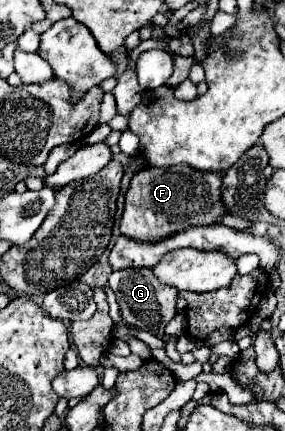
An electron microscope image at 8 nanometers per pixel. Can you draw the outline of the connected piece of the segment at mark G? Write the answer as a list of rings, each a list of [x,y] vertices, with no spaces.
[[[131,267],[131,269],[113,271],[109,275],[109,287],[115,291],[121,315],[129,325],[135,325],[139,329],[147,329],[147,331],[153,331],[155,335],[159,335],[159,333],[163,333],[167,321],[175,317],[177,289],[171,285],[163,285],[155,277],[153,269],[149,269],[149,267]]]

